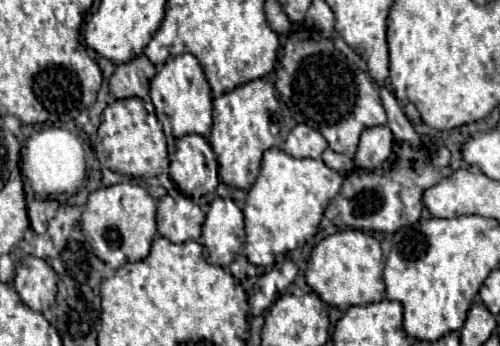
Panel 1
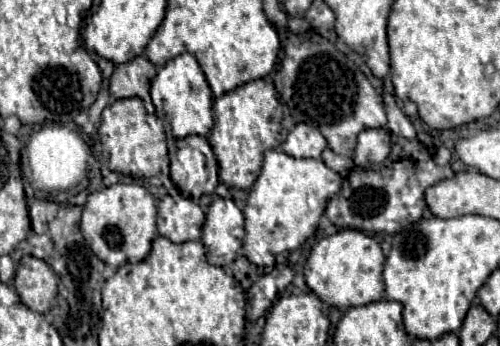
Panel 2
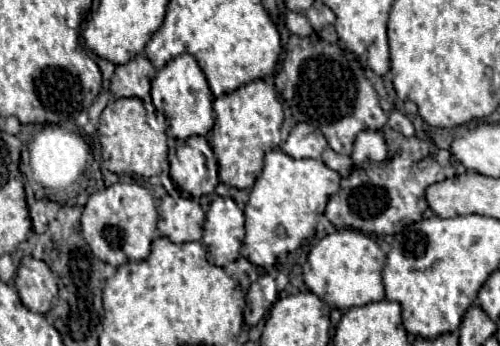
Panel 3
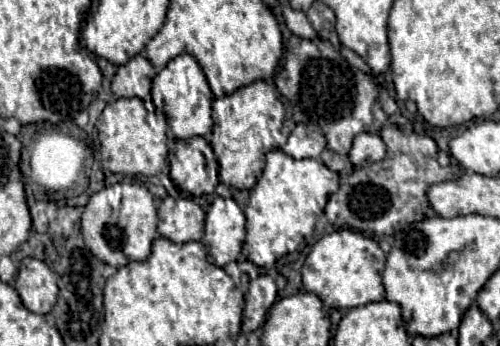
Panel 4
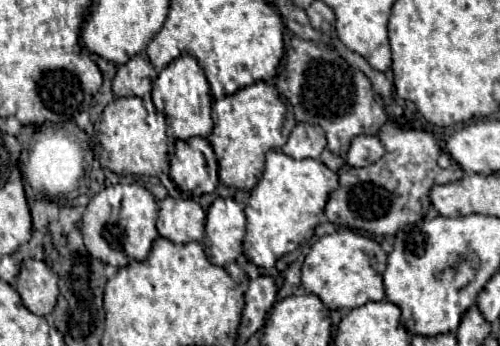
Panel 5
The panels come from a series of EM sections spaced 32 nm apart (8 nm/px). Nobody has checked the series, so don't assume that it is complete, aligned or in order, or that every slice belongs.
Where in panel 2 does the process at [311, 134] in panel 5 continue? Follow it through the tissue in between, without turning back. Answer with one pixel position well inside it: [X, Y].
[306, 142]

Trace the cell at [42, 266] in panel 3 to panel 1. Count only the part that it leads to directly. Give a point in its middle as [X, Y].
[35, 283]

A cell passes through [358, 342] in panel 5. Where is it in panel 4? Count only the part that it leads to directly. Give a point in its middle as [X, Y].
[371, 341]

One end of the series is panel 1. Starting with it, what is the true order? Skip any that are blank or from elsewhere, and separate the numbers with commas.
1, 2, 3, 4, 5

